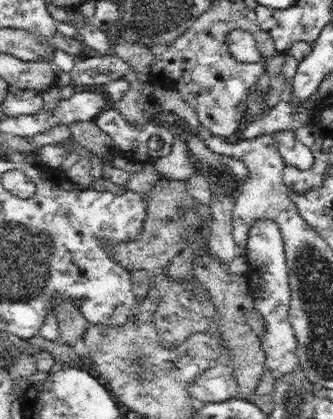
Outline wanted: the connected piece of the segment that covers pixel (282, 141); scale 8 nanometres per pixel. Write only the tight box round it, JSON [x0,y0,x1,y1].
[274,129,314,171]

